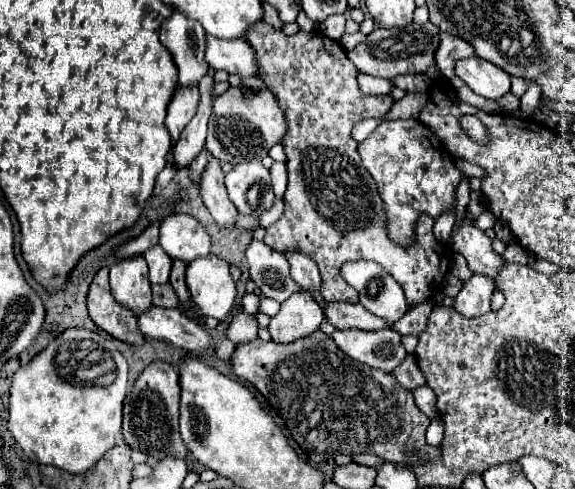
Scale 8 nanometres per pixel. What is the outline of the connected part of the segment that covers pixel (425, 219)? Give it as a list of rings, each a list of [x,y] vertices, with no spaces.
[[[258,21],[258,25],[250,27],[250,33],[246,35],[246,41],[256,49],[258,53],[258,75],[274,89],[274,95],[278,97],[278,103],[282,105],[288,121],[286,137],[282,139],[282,145],[286,149],[286,165],[288,165],[288,189],[284,195],[286,211],[284,215],[266,229],[264,243],[270,245],[274,251],[280,253],[302,253],[316,261],[320,275],[322,275],[322,297],[328,303],[356,303],[356,291],[342,279],[340,267],[348,261],[376,261],[380,263],[404,289],[408,307],[416,307],[424,303],[428,297],[432,297],[432,291],[438,291],[438,285],[444,281],[444,275],[450,271],[452,265],[452,251],[446,243],[436,241],[432,227],[434,219],[426,213],[420,213],[414,225],[414,243],[412,245],[396,245],[388,235],[386,225],[386,209],[384,201],[378,193],[376,181],[372,175],[364,169],[358,143],[352,137],[352,127],[356,121],[376,117],[386,119],[386,113],[392,109],[392,97],[390,95],[366,95],[360,91],[356,83],[358,69],[352,65],[352,61],[346,57],[344,47],[338,41],[332,41],[324,37],[322,33],[306,33],[298,31],[296,35],[286,35],[284,31],[270,29],[264,21]]]

